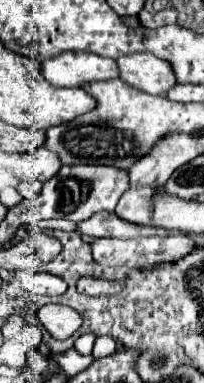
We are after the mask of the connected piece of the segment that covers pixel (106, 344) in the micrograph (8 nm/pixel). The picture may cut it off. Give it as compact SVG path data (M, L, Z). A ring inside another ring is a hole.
M101 336L101 338L97 338L97 340L95 340L93 356L95 356L95 358L111 356L111 354L115 352L115 348L117 348L117 344L115 344L115 340L113 340L113 338L109 338L109 336Z

